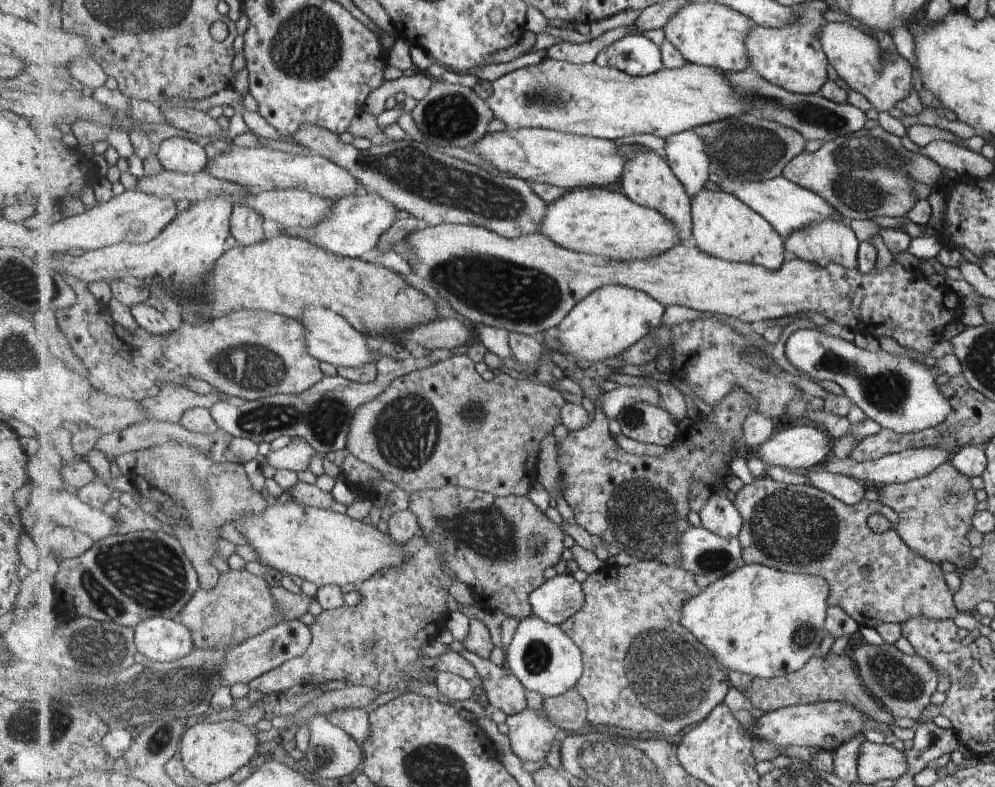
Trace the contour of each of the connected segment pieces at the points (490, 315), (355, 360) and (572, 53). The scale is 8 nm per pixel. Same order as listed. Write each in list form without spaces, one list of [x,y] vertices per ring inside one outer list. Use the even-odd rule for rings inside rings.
[[[463,223],[428,226],[415,231],[407,241],[414,252],[413,257],[406,260],[413,272],[435,288],[438,296],[449,306],[475,326],[495,326],[510,333],[536,336],[543,329],[553,331],[579,302],[605,285],[630,286],[647,292],[666,307],[683,305],[705,313],[725,314],[754,326],[767,319],[815,312],[853,332],[867,333],[876,339],[884,336],[893,338],[897,344],[915,351],[921,358],[927,356],[933,344],[940,339],[945,324],[961,318],[961,304],[951,288],[945,288],[945,284],[931,286],[925,277],[905,270],[895,260],[882,269],[874,267],[871,272],[863,274],[859,267],[848,269],[835,263],[819,267],[799,257],[789,256],[779,270],[769,270],[755,263],[725,260],[706,253],[694,243],[683,242],[656,257],[642,261],[618,261],[563,248],[541,233],[508,239],[485,227]]]
[[[324,306],[311,307],[302,312],[299,320],[306,328],[307,350],[321,362],[336,366],[361,366],[371,361],[378,361],[379,356],[367,348],[367,336],[358,331],[351,323]]]
[[[634,25],[619,26],[581,44],[573,44],[570,39],[563,39],[547,49],[547,56],[555,61],[566,61],[572,64],[593,63],[605,47],[625,38],[634,31]]]

